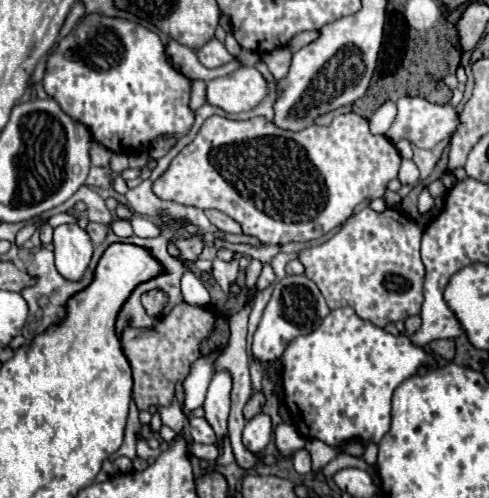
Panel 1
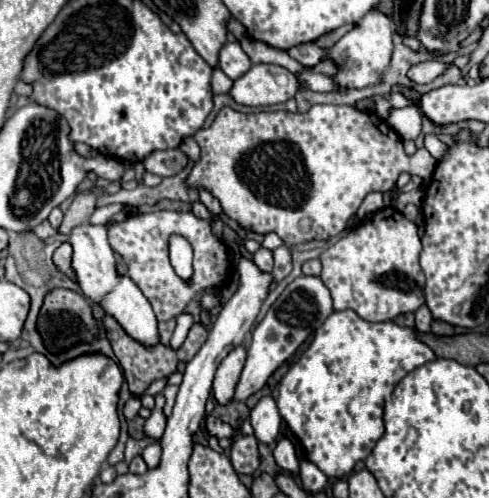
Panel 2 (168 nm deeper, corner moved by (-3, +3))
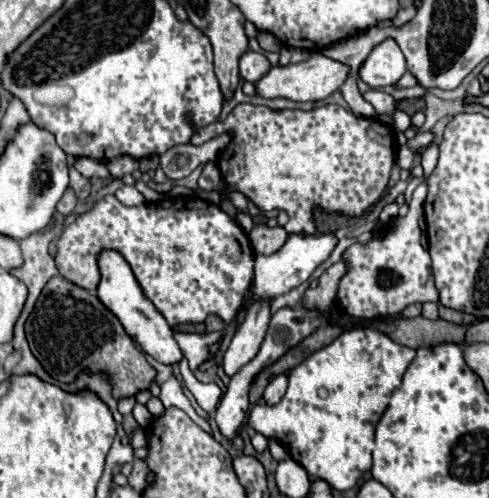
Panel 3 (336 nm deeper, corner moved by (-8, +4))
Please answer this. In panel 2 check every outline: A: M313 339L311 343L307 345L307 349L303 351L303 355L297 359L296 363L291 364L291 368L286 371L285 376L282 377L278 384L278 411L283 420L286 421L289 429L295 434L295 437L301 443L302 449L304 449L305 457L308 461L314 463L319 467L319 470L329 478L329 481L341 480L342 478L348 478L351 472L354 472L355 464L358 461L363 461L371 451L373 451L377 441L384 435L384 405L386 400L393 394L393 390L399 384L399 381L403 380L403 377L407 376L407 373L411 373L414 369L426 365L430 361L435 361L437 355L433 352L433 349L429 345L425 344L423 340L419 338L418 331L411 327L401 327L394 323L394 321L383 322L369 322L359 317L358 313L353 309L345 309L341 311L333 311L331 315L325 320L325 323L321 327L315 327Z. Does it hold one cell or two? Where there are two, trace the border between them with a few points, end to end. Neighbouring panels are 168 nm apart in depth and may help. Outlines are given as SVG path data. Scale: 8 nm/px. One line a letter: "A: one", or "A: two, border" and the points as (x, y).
A: one

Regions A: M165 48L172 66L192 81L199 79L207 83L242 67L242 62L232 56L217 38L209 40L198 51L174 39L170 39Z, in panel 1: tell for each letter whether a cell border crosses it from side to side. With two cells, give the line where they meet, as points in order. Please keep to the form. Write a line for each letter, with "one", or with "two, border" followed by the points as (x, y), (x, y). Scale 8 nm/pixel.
A: two, border (197, 51), (197, 58), (208, 68), (227, 63), (234, 56)

